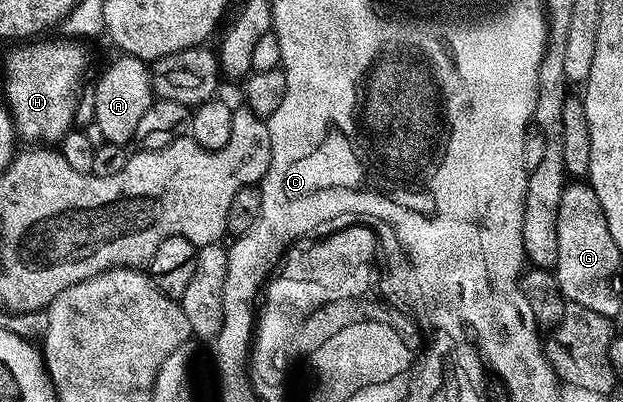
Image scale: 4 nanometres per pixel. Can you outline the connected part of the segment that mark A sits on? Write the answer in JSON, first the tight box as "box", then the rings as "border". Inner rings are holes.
{"box":[94,53,156,147],"border":[[[119,53],[115,62],[106,66],[106,71],[98,78],[94,86],[94,126],[102,133],[102,142],[111,142],[129,147],[134,140],[136,124],[144,112],[156,100],[154,89],[150,84],[148,66],[141,58],[134,58],[130,54]]]}

